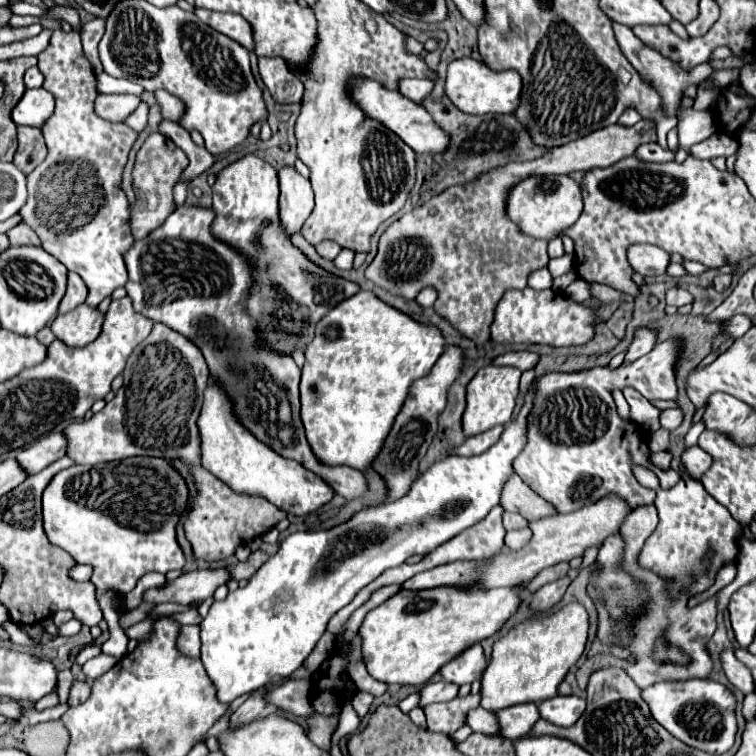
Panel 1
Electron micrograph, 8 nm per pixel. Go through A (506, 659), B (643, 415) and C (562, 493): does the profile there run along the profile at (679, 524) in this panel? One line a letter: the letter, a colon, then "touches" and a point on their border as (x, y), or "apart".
A: apart
B: apart
C: touches (672, 486)

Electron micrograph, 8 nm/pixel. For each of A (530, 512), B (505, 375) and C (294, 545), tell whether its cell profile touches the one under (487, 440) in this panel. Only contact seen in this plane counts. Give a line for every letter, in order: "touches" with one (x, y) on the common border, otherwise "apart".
A: apart
B: touches (486, 430)
C: touches (483, 451)

